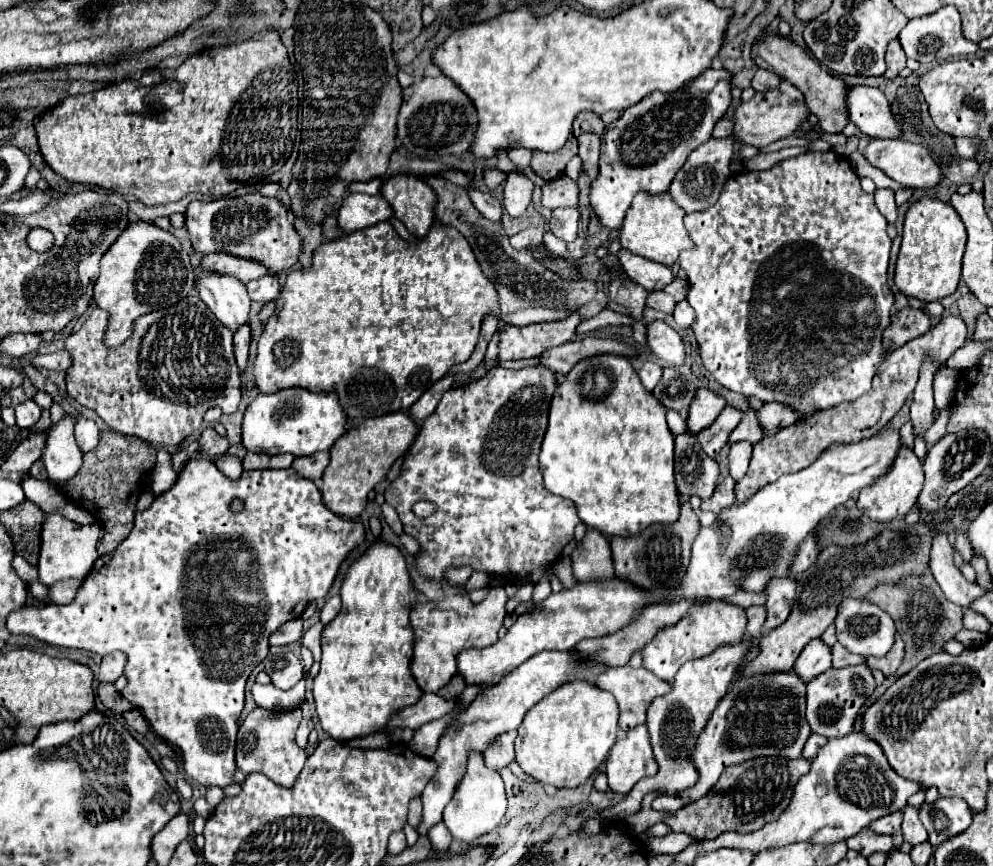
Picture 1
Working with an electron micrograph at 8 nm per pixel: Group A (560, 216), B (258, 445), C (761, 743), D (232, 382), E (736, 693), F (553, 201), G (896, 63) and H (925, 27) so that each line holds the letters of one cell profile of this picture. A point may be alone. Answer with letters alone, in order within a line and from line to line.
A
B
C E
D
F
G
H

